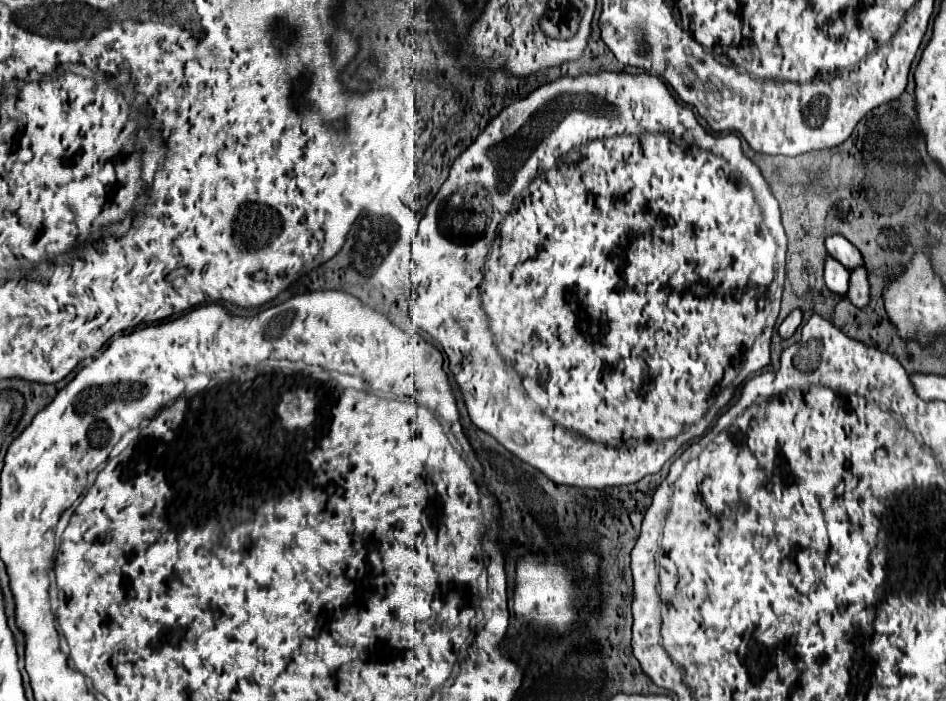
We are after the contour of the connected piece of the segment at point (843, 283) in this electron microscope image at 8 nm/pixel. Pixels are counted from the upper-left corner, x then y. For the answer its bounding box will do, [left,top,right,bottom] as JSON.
[825,256,849,296]

